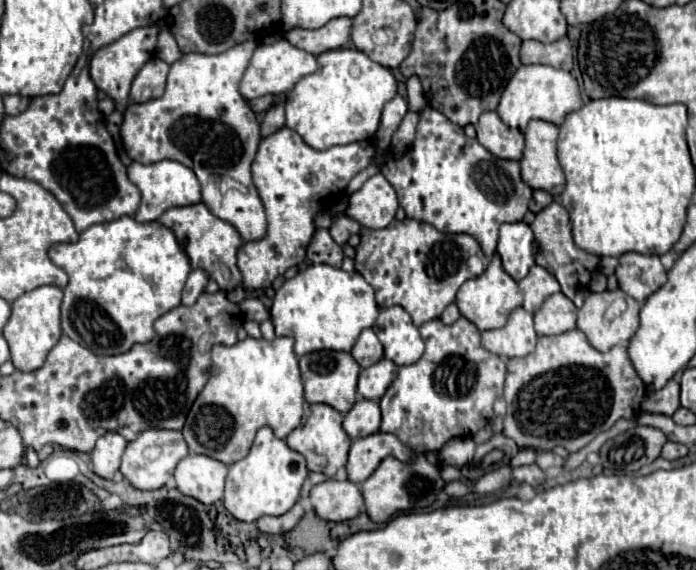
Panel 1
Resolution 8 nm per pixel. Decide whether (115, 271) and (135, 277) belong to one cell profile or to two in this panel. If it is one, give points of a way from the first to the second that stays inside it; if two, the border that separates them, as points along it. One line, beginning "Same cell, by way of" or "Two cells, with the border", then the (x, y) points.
Same cell, by way of (126, 277)

